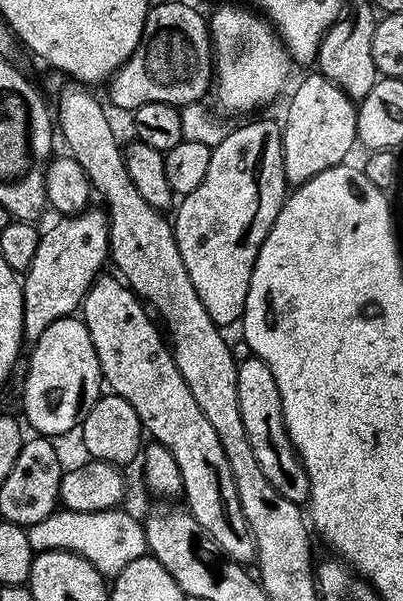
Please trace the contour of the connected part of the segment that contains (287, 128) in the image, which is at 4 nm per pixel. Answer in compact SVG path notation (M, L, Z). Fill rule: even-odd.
M317 71L311 72L311 77L306 77L298 86L294 89L294 94L290 97L290 106L286 109L286 121L282 125L282 158L284 159L284 175L286 176L287 182L291 186L297 187L303 185L308 179L312 179L316 175L320 175L320 171L328 171L332 167L343 164L347 160L346 157L350 152L353 151L354 145L356 149L356 142L358 141L358 110L355 102L350 102L350 97L337 85L337 80L331 79L329 76L323 75Z

